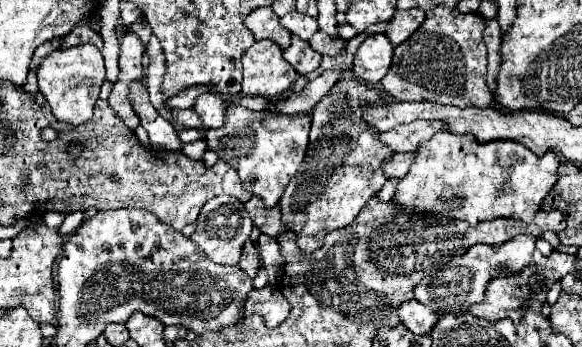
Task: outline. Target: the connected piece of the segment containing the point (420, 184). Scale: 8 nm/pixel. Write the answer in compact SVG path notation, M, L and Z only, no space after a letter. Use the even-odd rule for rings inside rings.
M435 133L415 149L409 173L399 179L393 201L403 211L441 213L467 221L471 227L499 217L531 223L545 195L557 183L559 159L555 153L537 157L525 145L513 141L489 141L479 145L471 135Z

